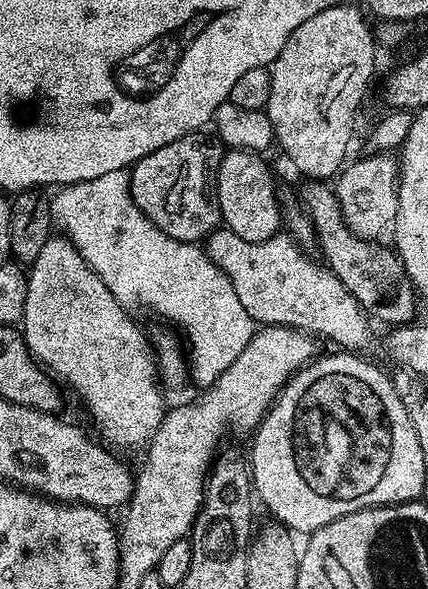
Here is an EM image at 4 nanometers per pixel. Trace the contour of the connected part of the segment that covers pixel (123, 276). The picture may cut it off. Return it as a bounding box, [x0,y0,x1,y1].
[50,170,252,388]

